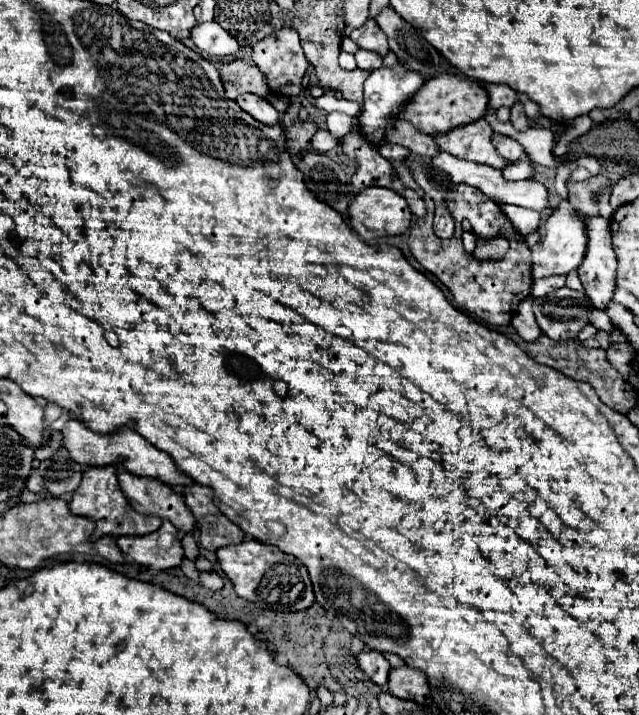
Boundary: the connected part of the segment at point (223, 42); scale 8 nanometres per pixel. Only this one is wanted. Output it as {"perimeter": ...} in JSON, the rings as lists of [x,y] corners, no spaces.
{"perimeter":[[[216,21],[198,23],[192,29],[192,41],[196,43],[200,51],[214,55],[214,57],[234,55],[240,49],[238,41],[234,41],[234,37],[226,29],[222,29]]]}

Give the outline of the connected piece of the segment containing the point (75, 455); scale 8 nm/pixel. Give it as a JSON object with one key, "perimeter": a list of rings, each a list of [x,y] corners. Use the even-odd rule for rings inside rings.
{"perimeter":[[[70,419],[60,433],[62,433],[62,449],[66,449],[70,459],[76,461],[78,465],[86,465],[86,467],[122,465],[132,475],[158,479],[166,485],[182,485],[184,487],[184,485],[192,483],[190,477],[186,477],[184,473],[178,473],[178,467],[166,453],[162,453],[154,445],[146,443],[144,437],[140,437],[138,433],[132,433],[132,429],[128,429],[128,427],[120,429],[118,433],[112,433],[112,435],[102,435],[102,433],[94,433],[94,431],[82,427],[82,423],[78,423],[78,419]]]}

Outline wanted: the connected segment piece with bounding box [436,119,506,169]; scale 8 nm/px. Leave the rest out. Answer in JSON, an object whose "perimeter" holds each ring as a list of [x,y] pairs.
{"perimeter":[[[484,119],[456,127],[452,133],[448,131],[442,137],[436,137],[436,143],[442,151],[452,153],[458,159],[486,163],[496,169],[506,167],[506,161],[496,153],[492,145],[492,127]]]}

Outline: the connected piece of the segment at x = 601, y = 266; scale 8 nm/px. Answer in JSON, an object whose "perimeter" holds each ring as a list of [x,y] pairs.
{"perimeter":[[[586,217],[586,227],[590,241],[584,263],[578,267],[578,275],[592,305],[596,309],[606,309],[618,287],[618,261],[610,241],[610,221],[604,217]]]}

